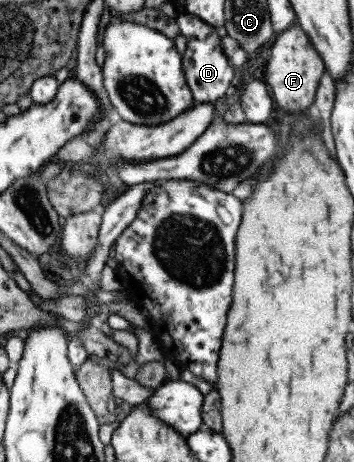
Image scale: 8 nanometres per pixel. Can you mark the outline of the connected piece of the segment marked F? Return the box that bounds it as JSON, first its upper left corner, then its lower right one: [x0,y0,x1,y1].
[264,23,325,115]

